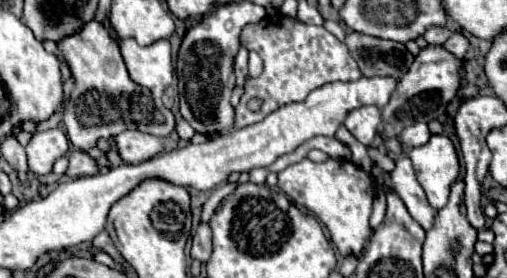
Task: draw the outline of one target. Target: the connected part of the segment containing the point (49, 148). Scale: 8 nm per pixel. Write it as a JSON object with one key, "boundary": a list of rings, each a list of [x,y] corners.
{"boundary":[[[57,127],[43,133],[35,133],[25,149],[27,149],[27,159],[29,159],[29,169],[35,175],[49,175],[53,171],[53,163],[61,155],[67,155],[69,139]]]}

